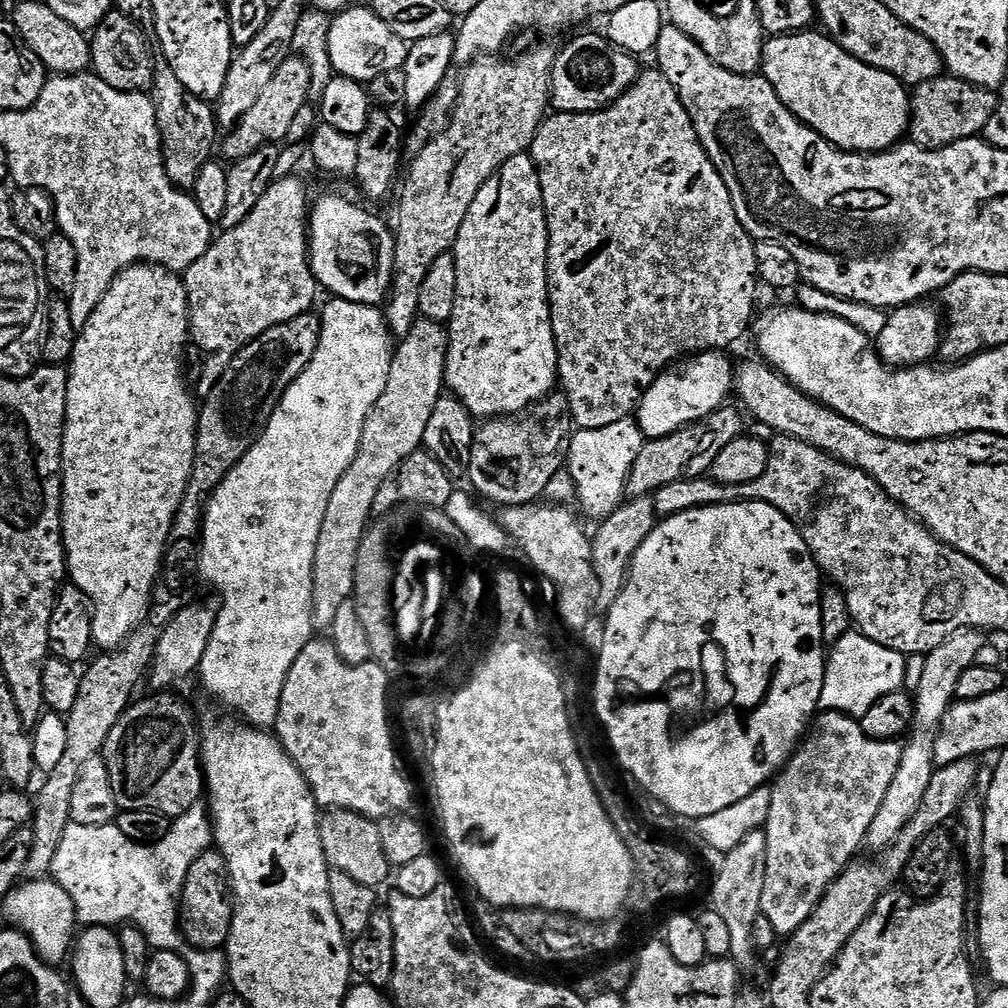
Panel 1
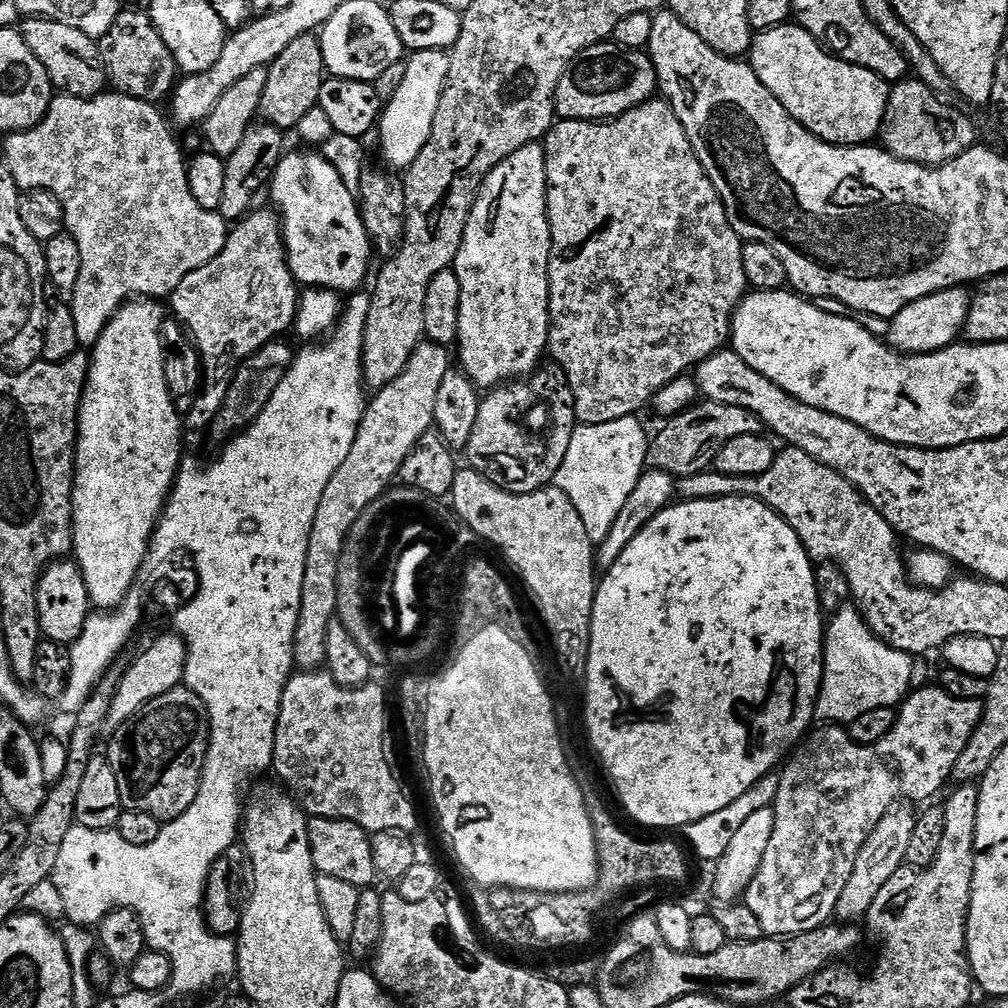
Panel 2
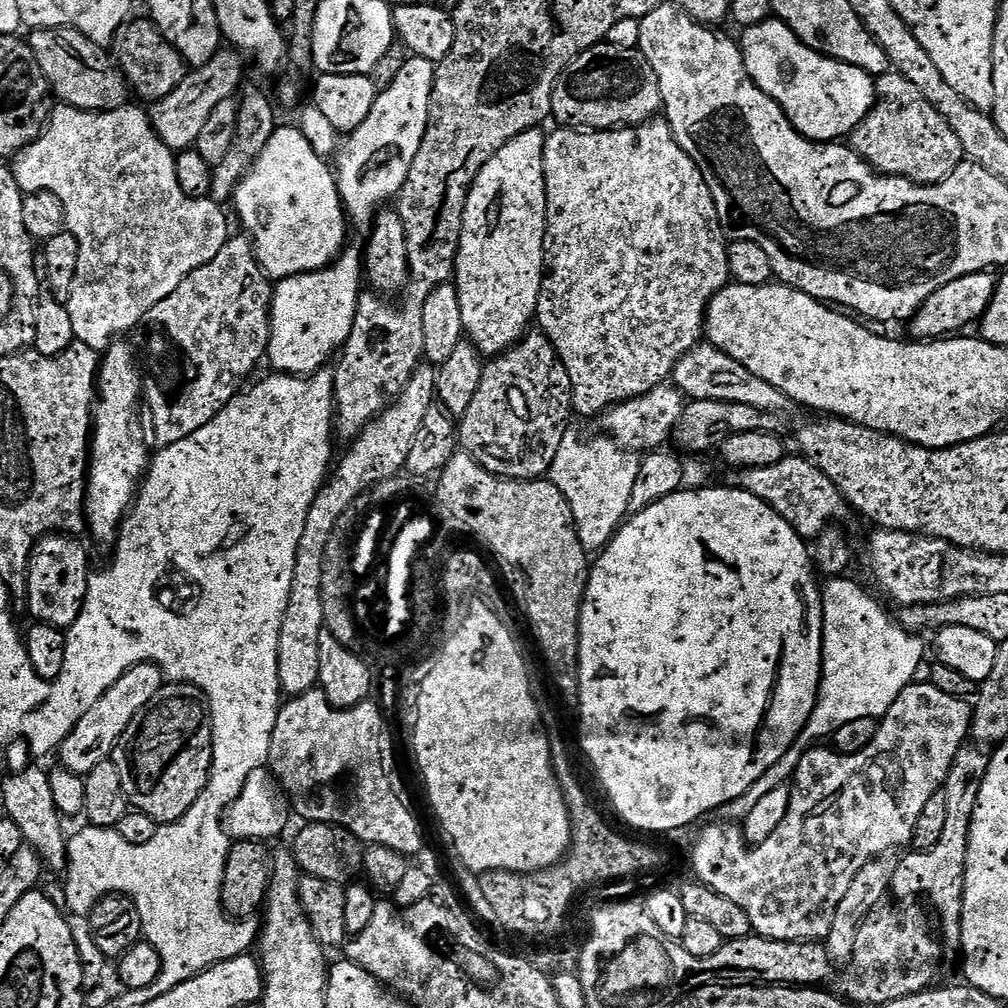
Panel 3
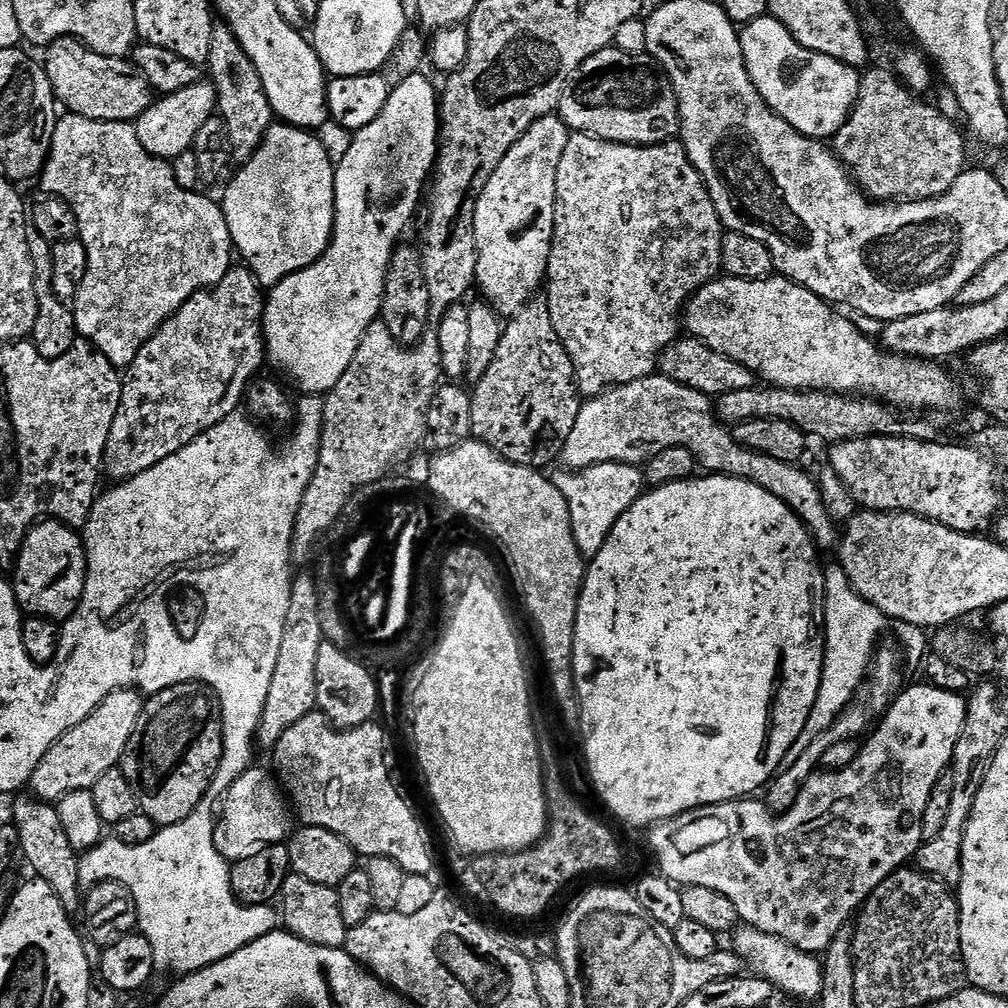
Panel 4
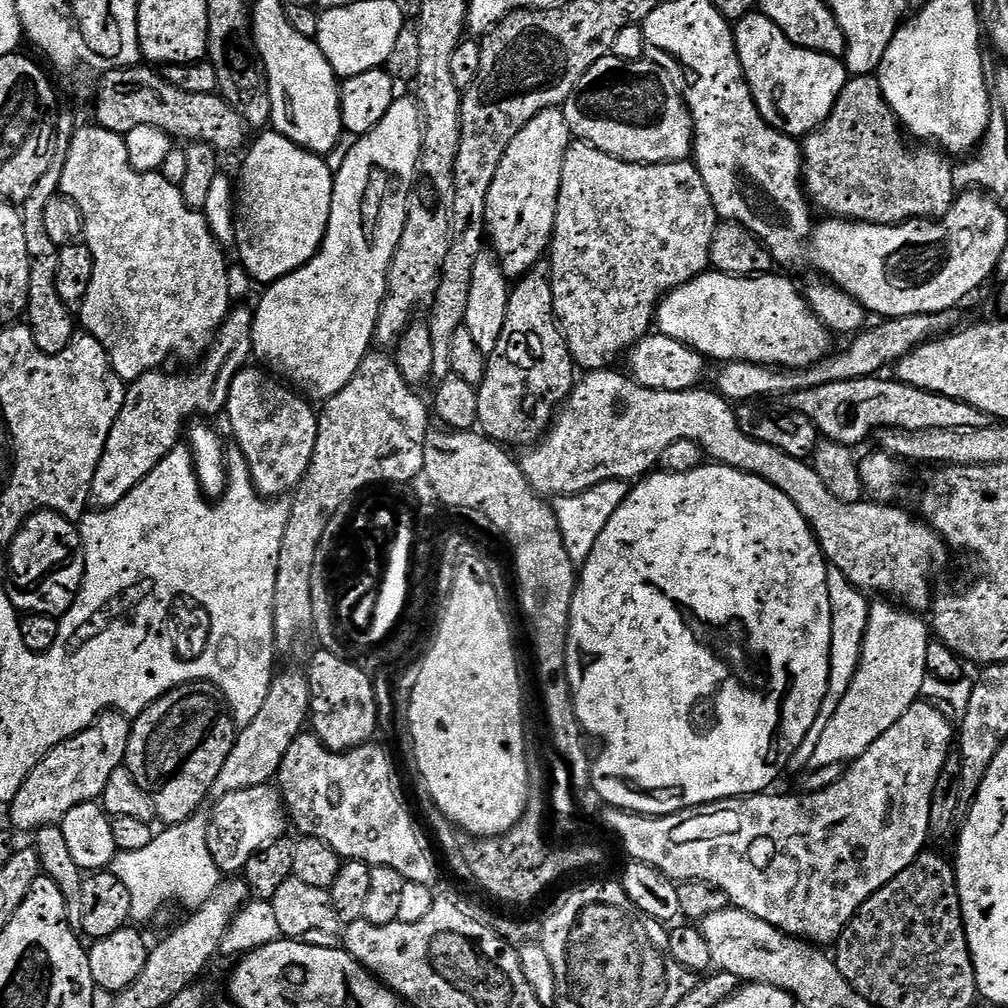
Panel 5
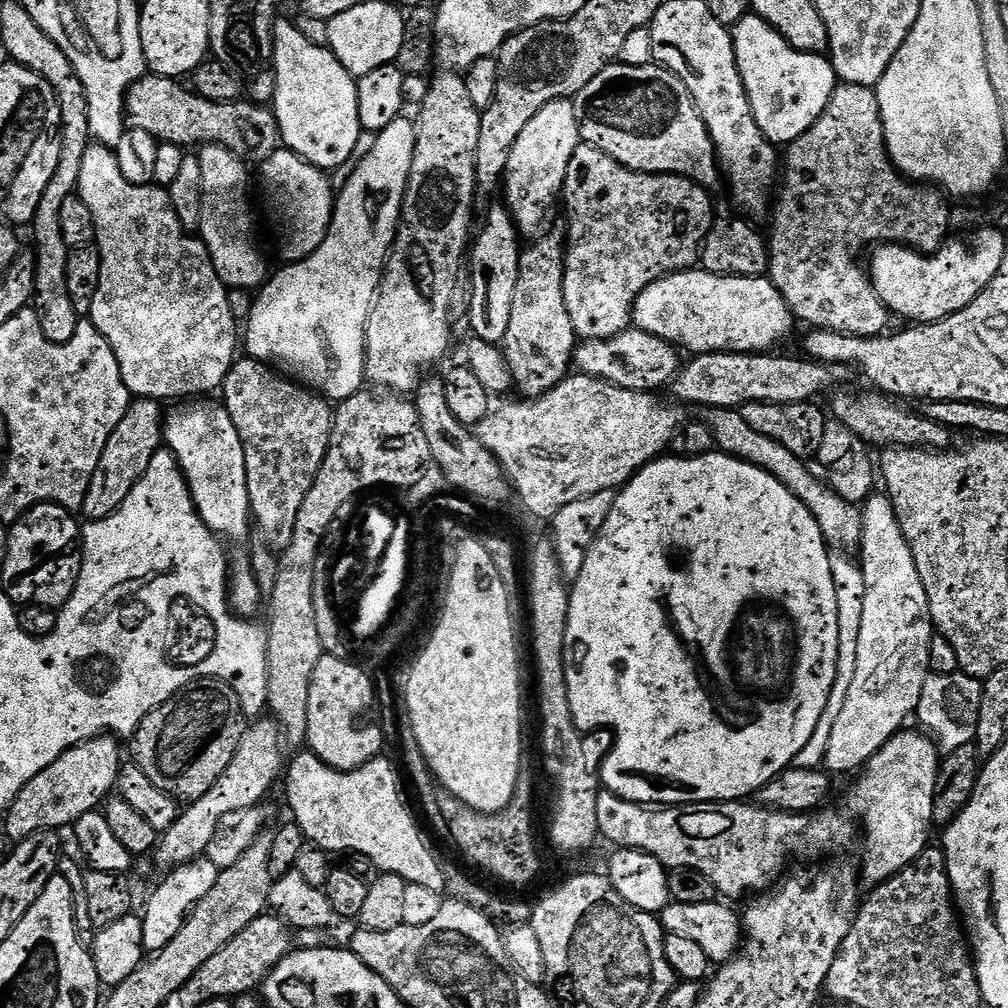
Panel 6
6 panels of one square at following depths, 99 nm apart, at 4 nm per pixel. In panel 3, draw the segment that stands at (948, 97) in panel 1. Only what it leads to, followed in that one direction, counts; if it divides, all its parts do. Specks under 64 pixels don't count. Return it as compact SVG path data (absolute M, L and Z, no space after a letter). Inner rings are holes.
M895 70L884 76L875 77L876 105L870 110L870 114L856 127L850 137L850 147L857 152L867 164L885 176L904 176L907 180L913 180L916 184L937 184L942 182L965 159L962 150L962 142L958 142L954 130L950 130L946 118L922 98L922 90L906 78L902 78Z

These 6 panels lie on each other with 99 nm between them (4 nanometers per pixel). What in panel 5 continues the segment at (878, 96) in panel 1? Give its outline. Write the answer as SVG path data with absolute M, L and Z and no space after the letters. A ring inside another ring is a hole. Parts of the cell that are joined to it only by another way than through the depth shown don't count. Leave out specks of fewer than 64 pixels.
M763 14L735 21L734 35L744 77L767 124L785 136L804 138L826 122L850 79L843 59L799 48Z

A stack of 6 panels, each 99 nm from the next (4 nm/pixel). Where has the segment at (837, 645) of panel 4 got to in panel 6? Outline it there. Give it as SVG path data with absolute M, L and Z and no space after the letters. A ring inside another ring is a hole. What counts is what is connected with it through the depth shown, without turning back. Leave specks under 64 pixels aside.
M836 550L830 555L830 570L834 574L834 594L838 594L838 666L836 667L836 681L830 694L830 702L826 702L826 710L814 730L810 734L810 742L802 746L794 761L798 768L820 768L826 758L826 748L830 746L830 732L834 730L834 722L842 711L842 704L846 702L846 692L850 690L850 682L854 682L854 670L858 666L858 630L862 630L862 602L866 598L866 582L864 569L860 567L851 555Z

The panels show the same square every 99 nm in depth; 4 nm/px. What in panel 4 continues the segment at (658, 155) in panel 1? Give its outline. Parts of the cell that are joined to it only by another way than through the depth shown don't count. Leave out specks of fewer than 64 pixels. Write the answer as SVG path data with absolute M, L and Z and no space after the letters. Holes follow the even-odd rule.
M569 135L566 150L562 150L562 158L556 167L556 217L548 259L546 303L550 310L550 322L554 322L554 330L572 359L576 371L576 387L581 397L600 396L619 384L638 382L657 371L660 355L681 335L682 313L688 301L698 289L706 287L711 280L721 275L722 242L725 235L725 226L704 184L704 177L684 153L683 143L669 142L643 148L641 144L615 144L609 140L599 140L596 136Z

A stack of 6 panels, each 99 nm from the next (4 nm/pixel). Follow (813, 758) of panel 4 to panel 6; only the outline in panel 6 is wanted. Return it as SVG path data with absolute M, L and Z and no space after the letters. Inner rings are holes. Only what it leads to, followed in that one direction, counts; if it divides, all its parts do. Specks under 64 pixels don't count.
M873 494L862 505L864 528L860 531L858 563L864 569L866 598L862 602L862 630L858 630L858 666L854 670L854 682L846 692L846 702L830 732L830 746L826 748L823 767L829 773L859 773L865 764L890 742L890 738L905 727L915 713L918 698L922 698L922 686L930 674L930 642L934 635L930 602L926 598L926 586L918 578L918 566L914 554L904 537L902 526L896 517L892 501L884 494Z

